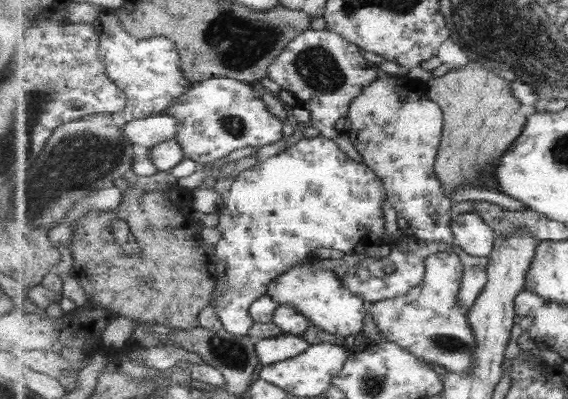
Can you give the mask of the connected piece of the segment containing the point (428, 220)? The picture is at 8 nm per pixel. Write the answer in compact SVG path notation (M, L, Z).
M381 74L373 84L367 85L360 97L350 105L348 119L351 129L347 132L353 145L357 147L364 163L383 178L387 199L403 217L411 236L416 236L429 243L455 244L451 209L453 201L439 177L436 176L436 162L444 133L444 110L428 97L428 83L419 74L393 76Z

